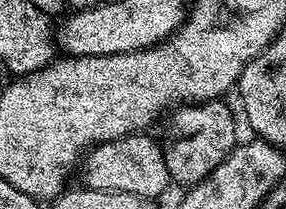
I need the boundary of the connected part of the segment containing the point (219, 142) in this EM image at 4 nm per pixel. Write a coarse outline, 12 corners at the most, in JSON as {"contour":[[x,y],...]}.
{"contour":[[224,100],[164,118],[172,184],[198,185],[239,143]]}

